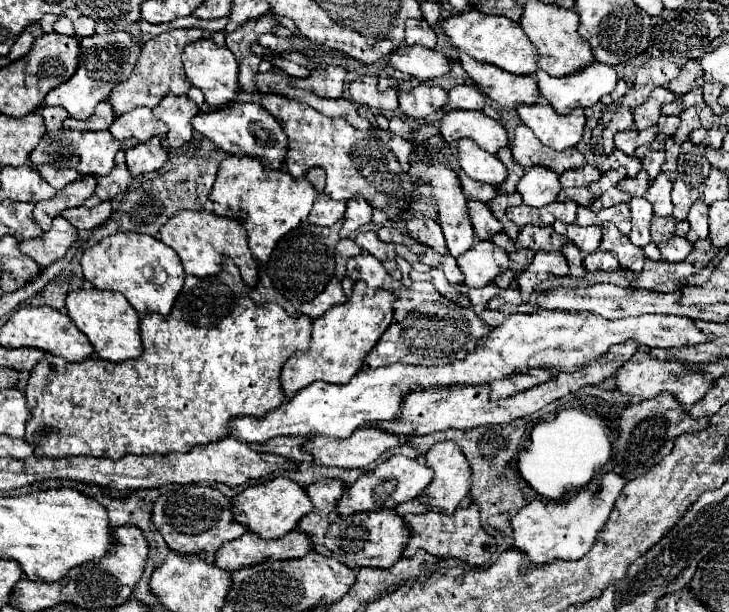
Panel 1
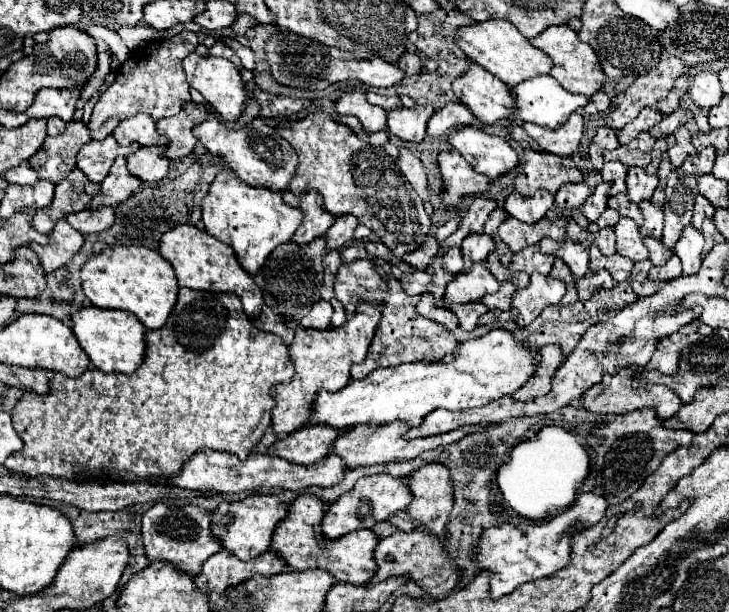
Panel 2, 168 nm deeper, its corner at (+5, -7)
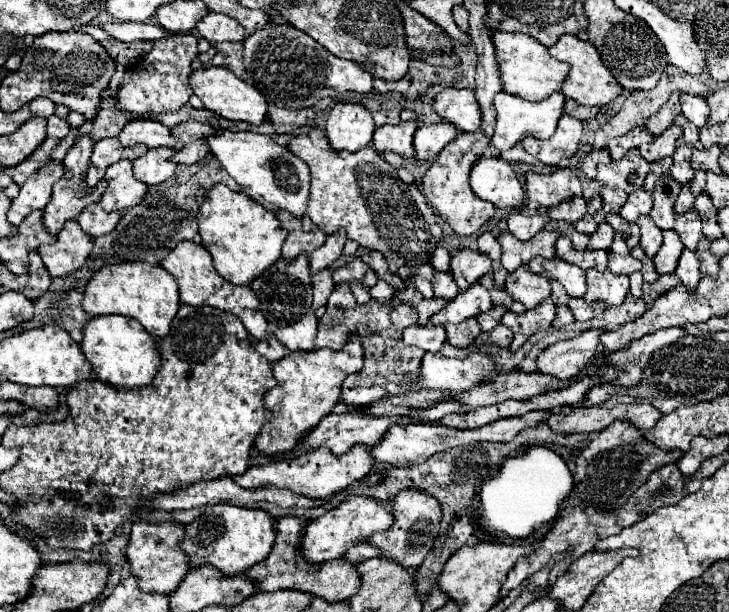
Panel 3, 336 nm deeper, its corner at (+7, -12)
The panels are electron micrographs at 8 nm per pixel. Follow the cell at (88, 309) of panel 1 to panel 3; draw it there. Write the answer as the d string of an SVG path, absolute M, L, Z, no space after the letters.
M126 316L90 318L88 324L84 326L84 338L80 342L80 348L88 362L92 364L96 378L116 388L146 386L148 382L152 382L160 366L160 356L154 338L140 326L138 320Z

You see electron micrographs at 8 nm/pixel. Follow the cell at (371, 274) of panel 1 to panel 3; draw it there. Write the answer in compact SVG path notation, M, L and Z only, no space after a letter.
M338 284L328 298L326 313L319 319L318 336L314 342L314 349L330 348L339 350L347 341L347 332L354 332L362 338L364 346L364 368L344 380L342 386L342 402L344 404L368 404L376 402L386 394L398 394L400 382L404 374L414 374L420 368L420 360L424 356L422 348L412 348L402 342L402 330L406 326L416 324L418 315L412 304L402 302L398 306L390 306L390 302L376 302L370 300L368 304L358 304L350 290L350 284Z

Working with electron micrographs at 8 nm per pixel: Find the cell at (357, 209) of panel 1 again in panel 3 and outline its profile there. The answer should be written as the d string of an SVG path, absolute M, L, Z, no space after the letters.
M344 230L330 234L326 238L326 242L316 252L312 252L312 256L310 256L310 272L316 274L318 270L322 270L326 266L332 266L342 256L342 248L344 248L346 240L348 238L344 236Z

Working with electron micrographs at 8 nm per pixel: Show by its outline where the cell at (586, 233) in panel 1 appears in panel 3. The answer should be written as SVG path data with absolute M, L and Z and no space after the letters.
M534 256L528 266L536 274L542 274L546 278L556 278L570 296L584 296L586 292L586 276L582 268L576 268L574 264L568 264L566 260L560 260L560 258L544 260L540 256Z

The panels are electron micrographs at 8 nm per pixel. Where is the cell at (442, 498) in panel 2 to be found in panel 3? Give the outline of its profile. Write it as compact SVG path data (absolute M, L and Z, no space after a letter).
M416 488L400 490L396 498L392 500L392 512L394 512L394 524L386 532L376 532L368 538L370 544L378 546L382 550L382 556L388 556L402 564L404 568L412 570L422 564L426 554L430 552L438 532L440 532L440 520L442 520L442 508L440 502L434 496L428 496L428 492L420 492Z

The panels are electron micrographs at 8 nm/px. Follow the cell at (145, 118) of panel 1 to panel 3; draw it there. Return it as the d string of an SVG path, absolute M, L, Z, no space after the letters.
M130 120L122 128L118 140L122 146L146 144L148 148L156 148L156 146L170 146L172 148L176 144L170 130L166 126L162 126L160 122L152 122L152 120Z

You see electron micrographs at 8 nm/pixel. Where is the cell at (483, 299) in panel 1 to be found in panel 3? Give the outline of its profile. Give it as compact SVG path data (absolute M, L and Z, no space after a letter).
M468 318L460 324L444 324L446 334L448 334L448 342L452 346L470 346L474 342L474 338L480 334L480 324L476 318Z

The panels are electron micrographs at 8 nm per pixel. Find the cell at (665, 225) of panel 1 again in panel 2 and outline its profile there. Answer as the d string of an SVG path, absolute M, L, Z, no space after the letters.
M646 237L646 239L644 239L644 245L646 245L648 251L650 251L650 261L654 263L654 267L662 267L662 265L672 257L672 251L666 251L666 249L662 247L662 241L656 241L656 239Z

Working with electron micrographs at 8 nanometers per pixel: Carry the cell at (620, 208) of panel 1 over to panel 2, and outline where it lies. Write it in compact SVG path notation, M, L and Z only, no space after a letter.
M606 227L606 229L600 229L598 233L592 233L594 235L594 243L598 245L598 249L602 251L602 255L606 257L612 257L616 251L614 251L614 229L612 227Z

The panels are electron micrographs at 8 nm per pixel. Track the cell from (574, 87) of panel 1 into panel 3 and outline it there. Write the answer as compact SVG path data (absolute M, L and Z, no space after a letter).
M506 92L496 94L494 106L496 106L496 128L492 136L492 144L498 150L508 150L516 142L520 142L524 136L534 136L534 138L550 138L556 132L558 120L564 112L564 102L566 96L562 92L552 92L552 96L540 100L540 102L528 102L520 100L520 96L510 96Z

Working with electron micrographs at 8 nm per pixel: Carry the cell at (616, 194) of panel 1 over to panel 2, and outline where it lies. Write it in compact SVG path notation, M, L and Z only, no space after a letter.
M606 209L602 215L600 215L600 219L596 221L596 225L600 227L600 229L604 229L604 227L614 227L614 223L620 219L620 213L616 211L616 209Z

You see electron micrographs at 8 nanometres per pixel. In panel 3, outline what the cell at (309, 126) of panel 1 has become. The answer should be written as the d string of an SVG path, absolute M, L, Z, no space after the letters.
M320 128L294 136L288 150L308 164L312 176L308 212L302 220L304 230L320 226L326 234L334 234L338 228L344 228L350 240L382 252L388 260L390 272L396 272L400 266L426 264L428 246L432 258L438 242L430 234L428 222L418 212L408 184L398 178L396 168L392 168L376 150L364 148L358 152L336 152L328 144L326 132Z

